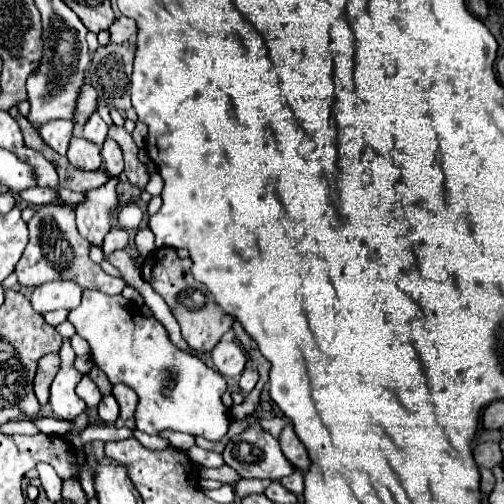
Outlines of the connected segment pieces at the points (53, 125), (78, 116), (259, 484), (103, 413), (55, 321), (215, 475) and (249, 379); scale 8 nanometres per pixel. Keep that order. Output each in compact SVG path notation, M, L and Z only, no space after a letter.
M53 119L51 123L39 127L39 133L51 149L55 149L59 155L65 155L73 133L73 123L69 119Z
M85 75L83 87L79 89L79 99L77 99L77 105L75 105L75 121L73 123L83 125L95 109L97 109L97 91L91 87L89 77Z
M241 479L237 483L237 493L239 497L247 497L251 493L263 493L270 482L269 479Z
M103 395L101 403L99 403L99 417L107 423L107 425L113 425L119 417L119 403L113 395Z
M59 309L59 311L49 311L43 314L45 321L53 327L57 327L59 323L63 323L67 319L67 309Z
M223 465L217 469L201 469L201 477L203 479L217 479L221 483L237 483L241 477L237 475L237 471L233 471L231 467Z
M249 365L249 367L245 367L245 371L243 371L241 379L239 379L239 387L241 387L241 391L249 393L249 391L255 387L257 379L259 379L259 375L257 375L257 369L255 369L255 367L251 367L251 365Z

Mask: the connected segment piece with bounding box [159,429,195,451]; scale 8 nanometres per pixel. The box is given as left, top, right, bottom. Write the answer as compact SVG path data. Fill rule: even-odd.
M165 429L159 433L161 439L167 439L175 449L181 449L181 451L187 451L187 447L193 447L195 445L195 439L187 433L177 433L177 431L171 431L171 429Z

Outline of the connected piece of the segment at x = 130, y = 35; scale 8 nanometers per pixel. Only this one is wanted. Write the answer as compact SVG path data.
M119 17L111 27L109 27L109 33L111 33L111 43L127 43L131 39L135 39L137 35L137 25L133 19L129 17Z

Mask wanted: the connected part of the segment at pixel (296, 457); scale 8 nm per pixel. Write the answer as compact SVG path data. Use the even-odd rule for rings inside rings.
M287 425L281 435L279 435L279 443L281 443L281 449L283 449L283 455L299 469L309 469L309 457L307 457L307 451L303 447L303 443L297 439L295 431L293 431L293 425Z

